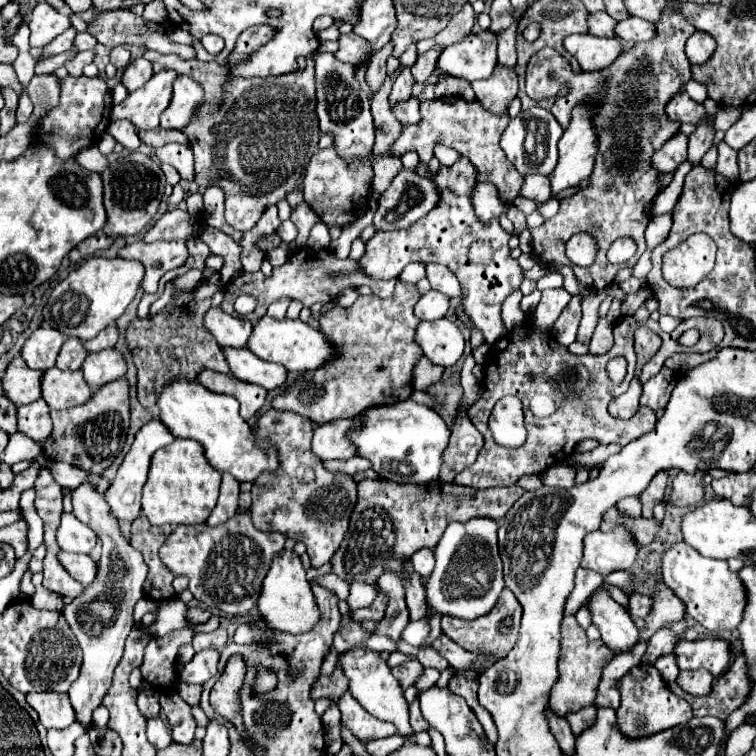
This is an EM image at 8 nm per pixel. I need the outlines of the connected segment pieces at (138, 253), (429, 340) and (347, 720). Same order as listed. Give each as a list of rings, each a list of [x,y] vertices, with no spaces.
[[[136,241],[118,251],[118,257],[122,259],[136,259],[144,265],[144,279],[142,289],[144,293],[156,293],[160,277],[180,267],[188,259],[188,249],[184,241]]]
[[[450,319],[422,321],[416,327],[416,343],[422,347],[424,355],[440,367],[452,367],[464,353],[464,335],[456,323]]]
[[[344,693],[338,699],[338,709],[342,713],[342,725],[348,727],[352,735],[356,735],[356,739],[374,741],[396,733],[396,727],[392,727],[392,723],[384,723],[370,715],[368,711],[364,711],[350,693]]]

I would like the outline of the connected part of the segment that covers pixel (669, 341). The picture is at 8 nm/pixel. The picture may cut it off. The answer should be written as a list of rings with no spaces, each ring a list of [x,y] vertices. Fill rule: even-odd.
[[[622,317],[614,327],[616,345],[612,347],[612,351],[604,355],[582,355],[582,357],[570,355],[564,345],[556,343],[556,339],[552,339],[548,333],[540,333],[532,329],[530,325],[514,329],[504,339],[500,339],[500,343],[494,343],[484,361],[486,373],[484,373],[482,397],[468,411],[470,421],[484,435],[484,445],[478,453],[476,463],[466,467],[462,473],[458,473],[454,483],[476,487],[476,489],[514,485],[516,479],[520,479],[522,475],[538,473],[540,469],[554,465],[560,457],[568,457],[574,451],[574,445],[586,437],[596,439],[600,445],[616,443],[624,447],[628,441],[634,441],[640,435],[652,431],[652,427],[656,425],[656,413],[648,407],[640,407],[638,413],[626,421],[614,419],[608,413],[610,399],[614,399],[618,393],[624,393],[634,375],[636,357],[634,357],[632,335],[640,325],[646,325],[652,331],[656,331],[664,339],[664,345],[668,347],[668,349],[662,349],[666,353],[660,353],[660,365],[652,365],[650,367],[652,371],[644,371],[642,381],[646,381],[648,377],[654,377],[662,369],[664,361],[670,355],[680,351],[676,335],[664,333],[658,327],[658,323],[654,323],[652,319],[636,321],[634,317]],[[614,357],[624,357],[628,361],[626,377],[622,379],[622,383],[614,383],[606,371],[608,361]],[[504,395],[516,395],[524,403],[524,419],[526,419],[528,437],[524,445],[514,447],[514,449],[496,445],[490,429],[486,427],[492,407]]]

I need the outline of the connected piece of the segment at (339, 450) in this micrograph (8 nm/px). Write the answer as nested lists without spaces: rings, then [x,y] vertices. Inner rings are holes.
[[[358,417],[334,419],[334,421],[318,425],[312,437],[312,453],[318,455],[322,461],[354,457],[356,451],[354,451],[354,445],[348,443],[346,431],[352,429],[356,423],[358,423]]]

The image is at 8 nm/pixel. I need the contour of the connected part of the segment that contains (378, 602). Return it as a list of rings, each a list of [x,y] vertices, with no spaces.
[[[374,585],[376,587],[376,593],[378,593],[378,597],[374,599],[374,603],[370,605],[370,607],[366,607],[366,609],[358,609],[358,611],[354,611],[352,613],[352,621],[354,623],[360,623],[360,621],[364,621],[364,619],[374,619],[374,621],[380,621],[382,617],[384,617],[384,611],[386,611],[386,597],[384,597],[384,591],[380,591],[380,587],[378,585]]]

